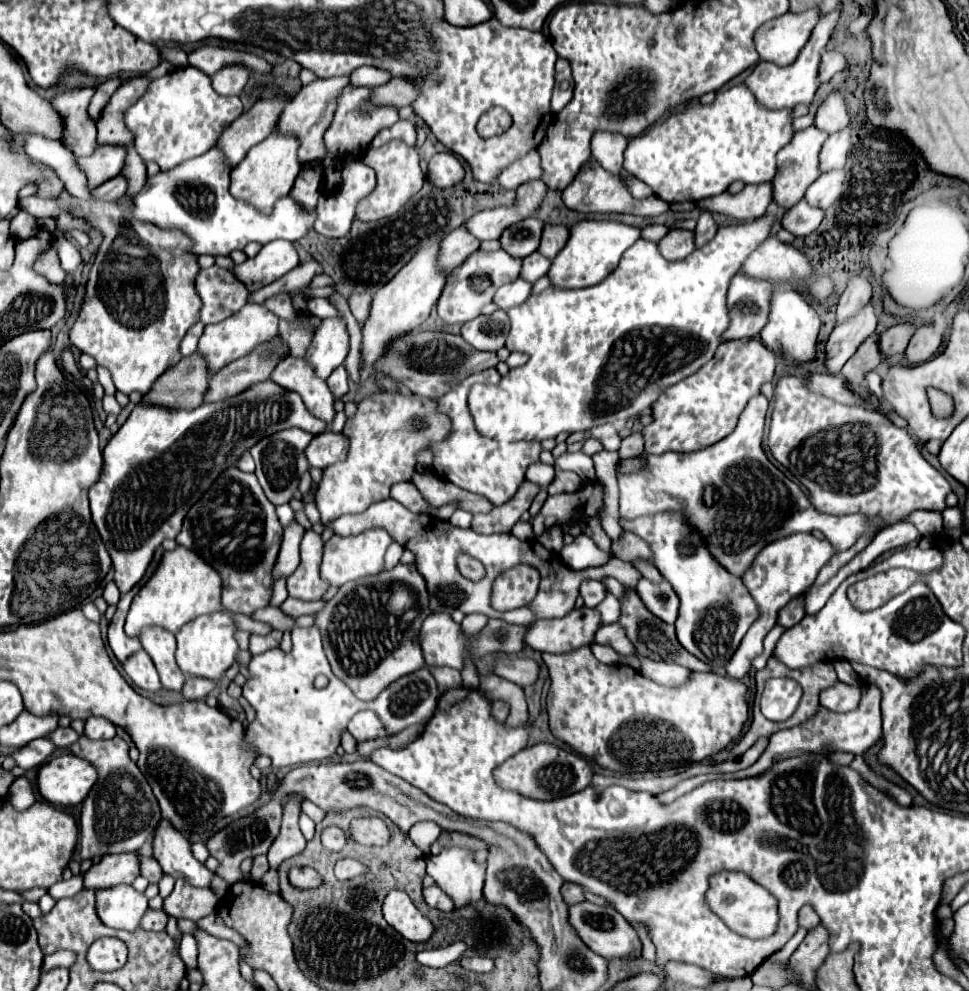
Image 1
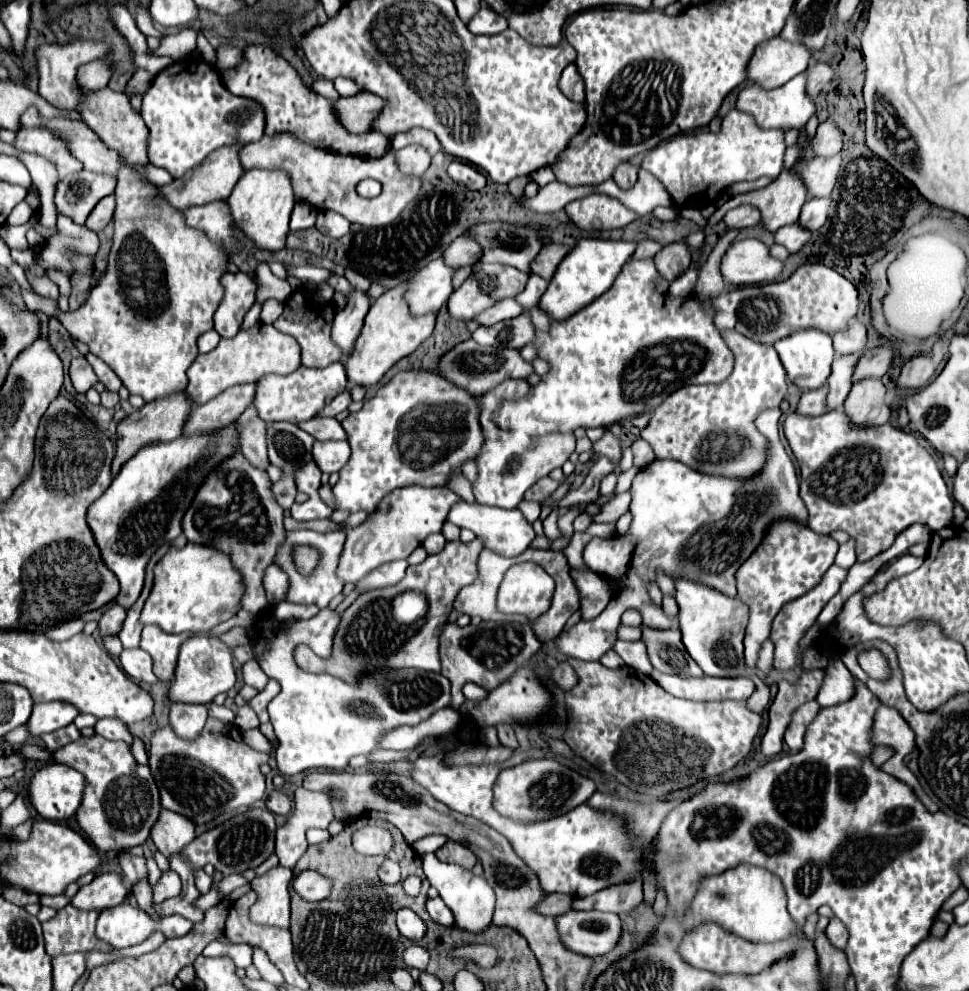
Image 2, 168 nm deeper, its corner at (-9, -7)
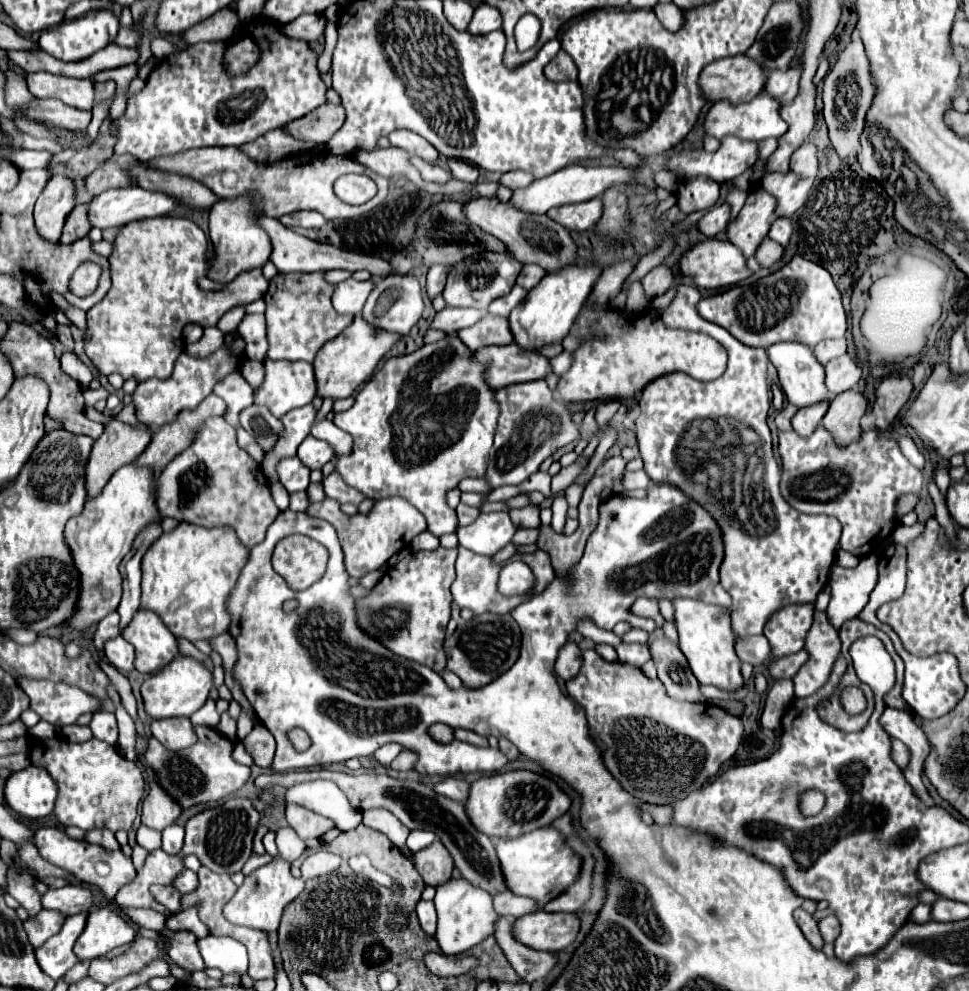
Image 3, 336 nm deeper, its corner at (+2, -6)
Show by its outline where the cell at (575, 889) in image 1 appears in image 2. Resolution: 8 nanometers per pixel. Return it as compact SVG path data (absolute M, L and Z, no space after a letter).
M552 893L552 895L546 895L542 899L542 903L536 907L538 913L542 915L552 915L552 917L558 917L560 913L566 913L570 911L570 897L568 895L560 895L560 893Z

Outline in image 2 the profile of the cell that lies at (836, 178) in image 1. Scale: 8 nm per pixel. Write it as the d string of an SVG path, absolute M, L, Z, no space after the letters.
M830 197L810 199L802 207L798 223L808 231L818 231L828 219L828 209L830 209Z

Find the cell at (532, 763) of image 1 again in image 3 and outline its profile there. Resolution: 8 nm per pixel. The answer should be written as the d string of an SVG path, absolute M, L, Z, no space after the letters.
M511 770L483 776L471 784L465 812L473 826L487 836L519 836L549 826L571 806L571 798L549 776L531 770Z

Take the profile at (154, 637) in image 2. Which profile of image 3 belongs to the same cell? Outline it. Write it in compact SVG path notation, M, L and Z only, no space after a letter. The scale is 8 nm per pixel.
M139 610L121 634L135 648L135 668L143 674L159 672L179 654L179 640L153 612Z

